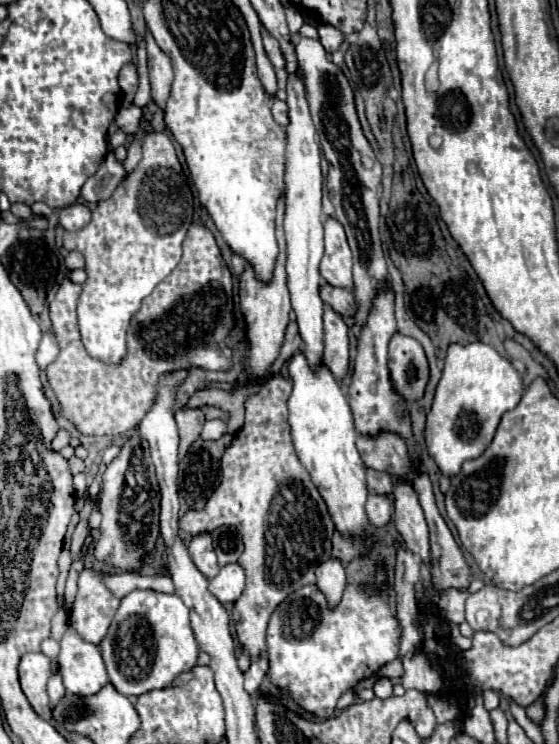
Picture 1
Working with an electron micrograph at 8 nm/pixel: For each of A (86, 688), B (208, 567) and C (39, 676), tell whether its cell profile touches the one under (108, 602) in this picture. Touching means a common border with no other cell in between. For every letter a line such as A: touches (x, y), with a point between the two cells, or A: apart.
A: touches (81, 636)
B: apart
C: apart

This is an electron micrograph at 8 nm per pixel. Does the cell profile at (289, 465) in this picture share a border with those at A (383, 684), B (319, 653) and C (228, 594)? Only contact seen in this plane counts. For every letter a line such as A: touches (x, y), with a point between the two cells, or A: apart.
A: apart
B: touches (277, 606)
C: touches (245, 580)

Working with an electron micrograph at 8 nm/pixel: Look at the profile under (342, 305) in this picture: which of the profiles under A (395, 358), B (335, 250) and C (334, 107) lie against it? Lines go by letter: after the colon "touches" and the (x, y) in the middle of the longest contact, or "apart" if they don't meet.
A: apart
B: touches (339, 286)
C: touches (355, 304)

